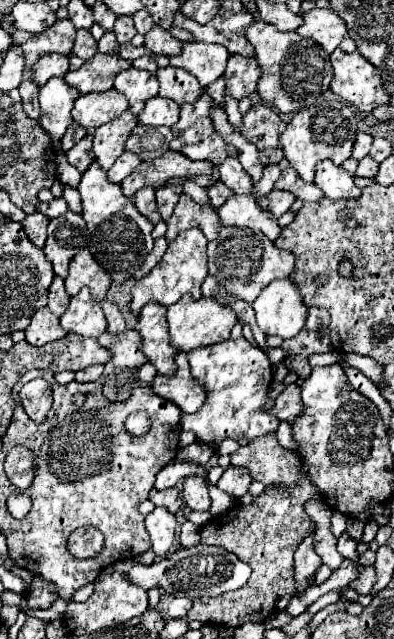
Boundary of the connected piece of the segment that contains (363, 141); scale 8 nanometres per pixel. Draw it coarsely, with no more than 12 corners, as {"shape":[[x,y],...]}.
{"shape":[[357,134],[351,158],[361,160],[371,148],[369,134]]}

